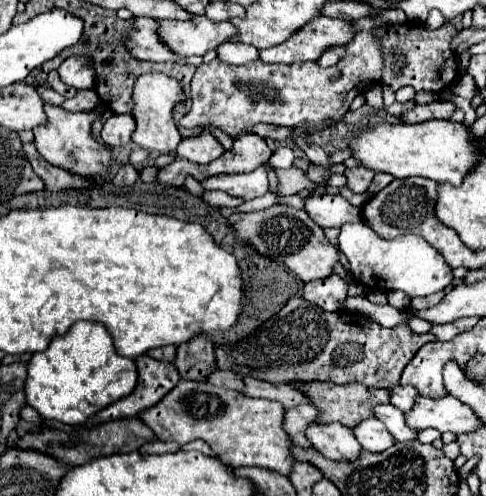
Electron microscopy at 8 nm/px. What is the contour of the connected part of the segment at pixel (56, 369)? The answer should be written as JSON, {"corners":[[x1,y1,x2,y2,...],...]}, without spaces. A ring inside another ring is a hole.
{"corners":[[76,322,66,334,54,336,44,352,30,358,24,390,26,402,40,416,78,426,114,400,128,396,136,380,138,370,134,360,116,354,106,328,94,322]]}

